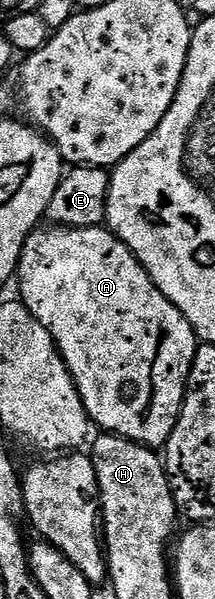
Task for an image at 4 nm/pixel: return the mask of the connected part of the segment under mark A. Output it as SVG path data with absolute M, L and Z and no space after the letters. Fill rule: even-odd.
M44 225L31 231L24 243L20 254L18 280L20 279L19 302L23 303L26 310L48 330L50 337L56 342L56 347L68 366L74 385L82 397L82 405L86 409L89 420L100 426L101 432L109 435L120 435L132 443L140 443L144 447L160 449L167 444L170 433L180 416L180 406L184 404L184 392L188 389L188 374L196 356L198 340L196 330L186 321L181 313L169 299L156 288L154 281L146 273L146 269L134 257L132 250L120 240L107 226L98 227L65 227L63 225Z

